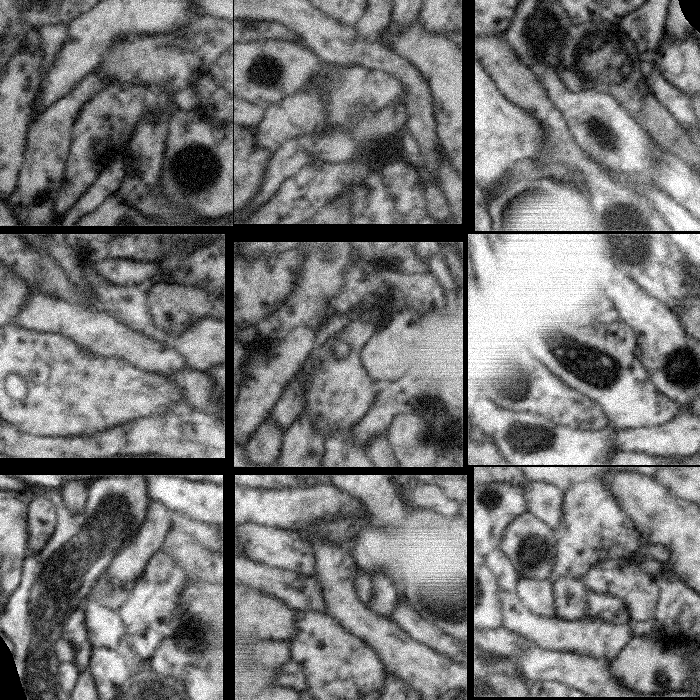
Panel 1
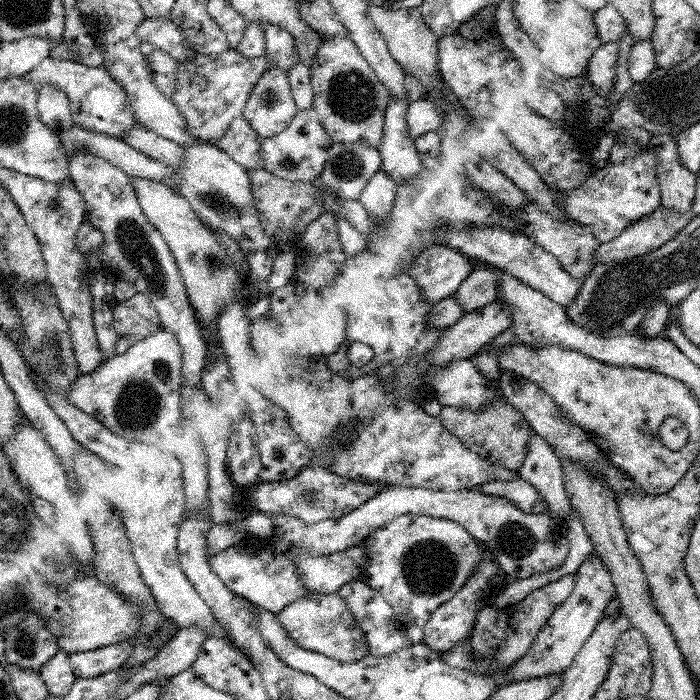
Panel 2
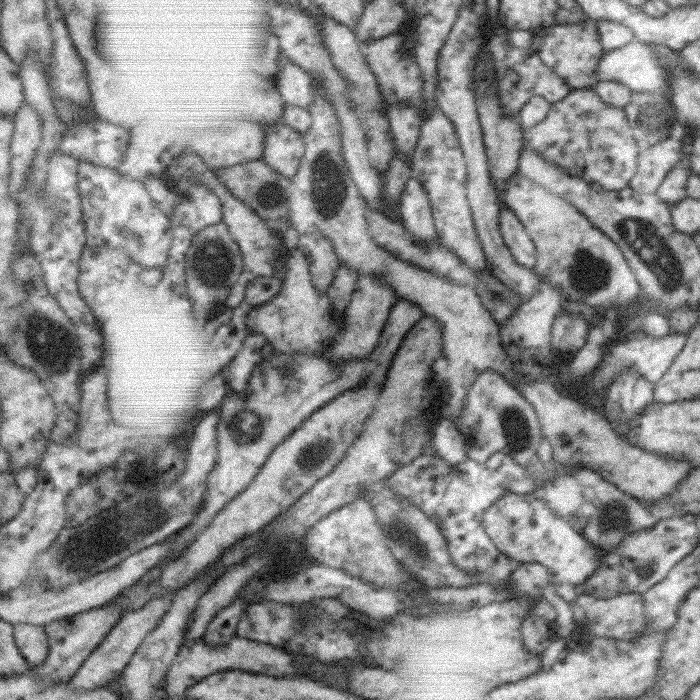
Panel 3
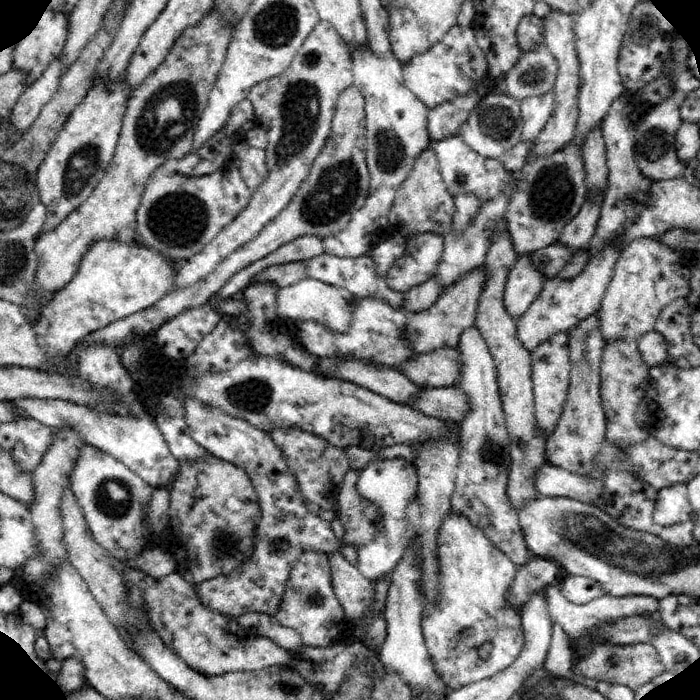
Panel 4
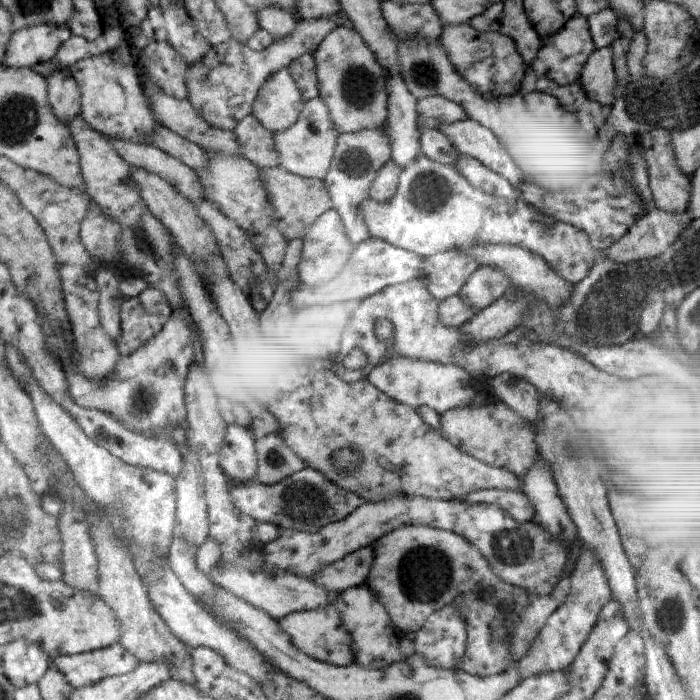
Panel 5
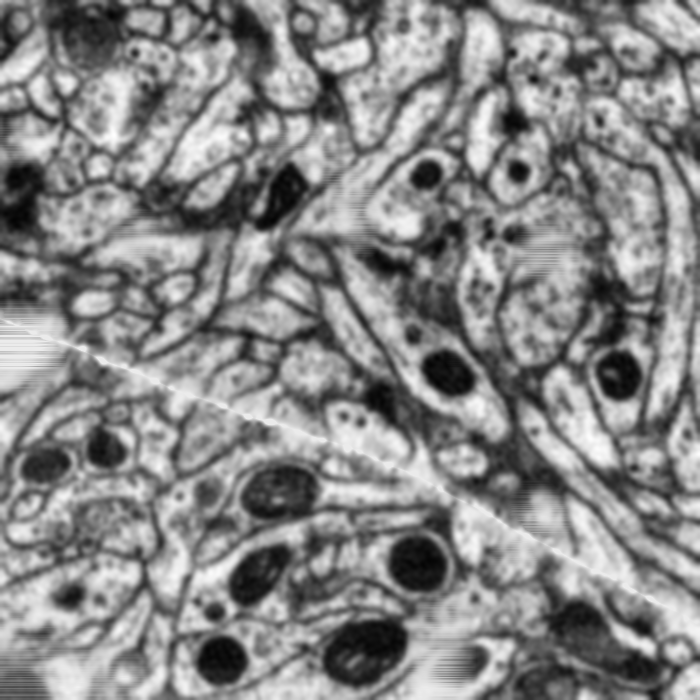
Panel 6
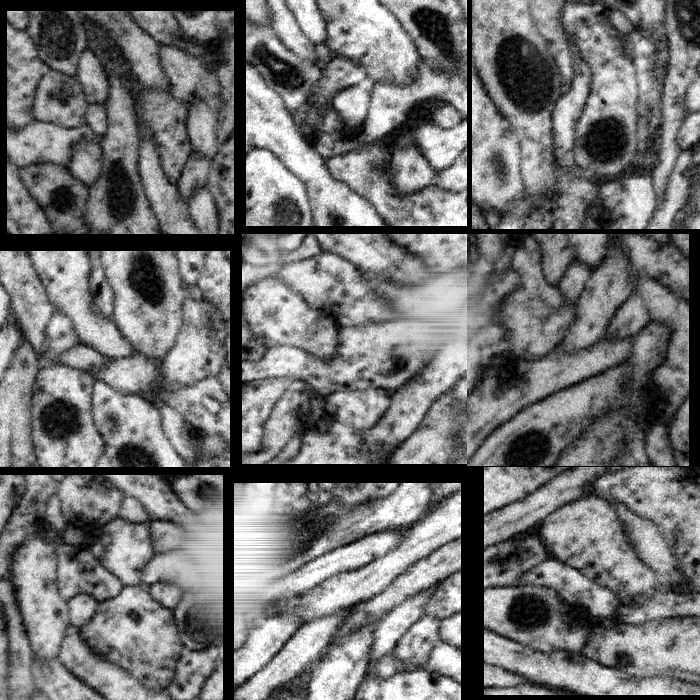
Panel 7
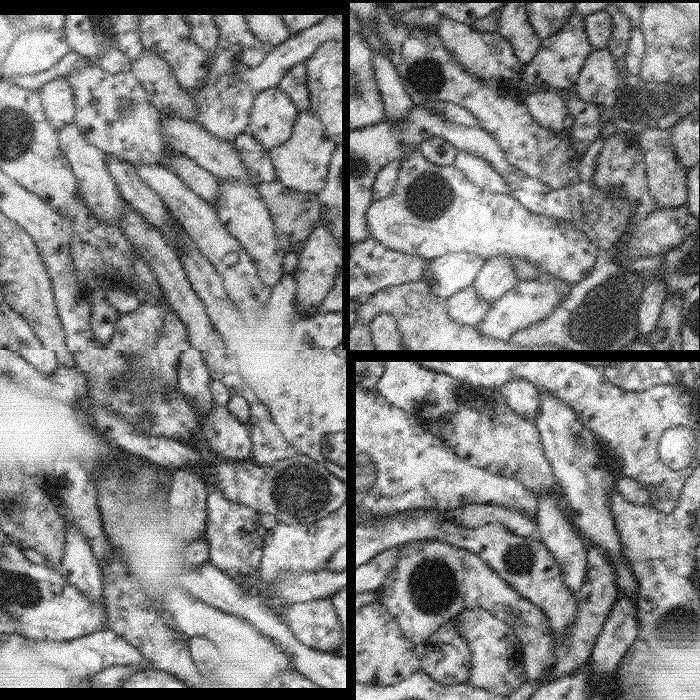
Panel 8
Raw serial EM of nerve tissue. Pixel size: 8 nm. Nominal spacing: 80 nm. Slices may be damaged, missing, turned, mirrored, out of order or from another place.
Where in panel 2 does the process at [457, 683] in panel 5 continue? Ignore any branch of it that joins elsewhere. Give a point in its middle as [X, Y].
[414, 686]

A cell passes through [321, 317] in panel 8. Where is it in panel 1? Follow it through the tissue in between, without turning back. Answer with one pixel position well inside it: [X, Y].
[388, 354]

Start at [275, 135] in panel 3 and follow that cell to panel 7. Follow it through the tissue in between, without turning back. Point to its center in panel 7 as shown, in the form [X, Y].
[86, 165]

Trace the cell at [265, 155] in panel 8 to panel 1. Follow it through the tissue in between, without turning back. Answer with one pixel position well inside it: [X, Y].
[543, 500]

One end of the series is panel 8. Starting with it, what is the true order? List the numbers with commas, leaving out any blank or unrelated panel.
8, 5, 2, 1, 4, 6, 7, 3

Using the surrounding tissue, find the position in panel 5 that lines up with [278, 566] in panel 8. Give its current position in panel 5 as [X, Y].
[282, 579]

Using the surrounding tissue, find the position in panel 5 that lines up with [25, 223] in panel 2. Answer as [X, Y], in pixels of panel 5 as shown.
[30, 218]

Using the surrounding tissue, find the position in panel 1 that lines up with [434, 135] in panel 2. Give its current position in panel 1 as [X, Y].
[359, 596]

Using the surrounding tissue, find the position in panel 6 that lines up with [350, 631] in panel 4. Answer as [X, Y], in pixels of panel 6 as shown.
[511, 122]

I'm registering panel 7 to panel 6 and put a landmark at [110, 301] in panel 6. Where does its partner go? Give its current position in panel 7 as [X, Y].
[201, 138]

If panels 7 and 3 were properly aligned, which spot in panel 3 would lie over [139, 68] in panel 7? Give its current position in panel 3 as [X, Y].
[335, 58]

